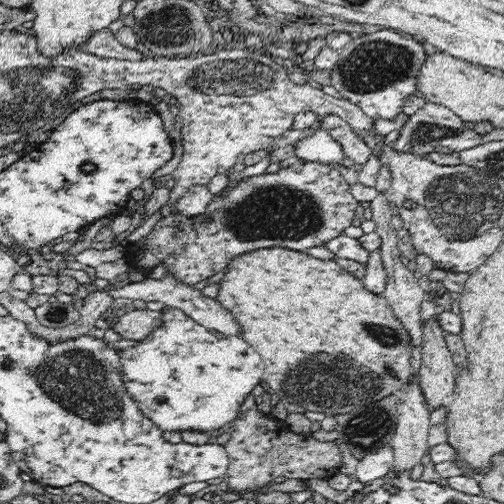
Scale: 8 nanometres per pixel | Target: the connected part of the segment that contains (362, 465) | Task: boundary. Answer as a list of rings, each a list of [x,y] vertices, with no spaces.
[[[385,443],[376,452],[370,452],[358,462],[354,478],[362,483],[377,482],[393,470],[394,449]]]

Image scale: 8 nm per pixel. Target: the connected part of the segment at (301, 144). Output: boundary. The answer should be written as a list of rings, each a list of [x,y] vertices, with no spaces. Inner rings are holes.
[[[319,125],[314,129],[310,136],[301,138],[294,144],[296,158],[298,156],[303,162],[319,162],[332,167],[341,164],[345,158],[345,152],[336,137],[332,137]]]

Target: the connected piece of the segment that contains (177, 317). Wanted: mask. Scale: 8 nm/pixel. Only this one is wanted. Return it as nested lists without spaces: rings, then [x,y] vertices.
[[[164,307],[162,325],[137,346],[118,351],[124,386],[139,410],[163,432],[213,431],[237,420],[242,404],[262,382],[264,364],[240,336],[212,334],[177,308]]]

